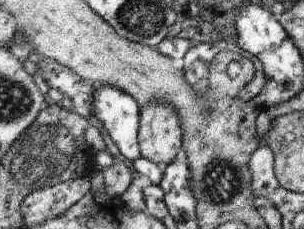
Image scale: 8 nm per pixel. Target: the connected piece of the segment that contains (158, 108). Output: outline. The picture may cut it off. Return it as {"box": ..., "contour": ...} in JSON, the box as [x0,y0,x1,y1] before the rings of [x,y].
{"box":[138,101,183,167],"contour":[[[150,101],[140,108],[138,143],[143,158],[163,167],[172,163],[183,145],[180,117],[166,101]]]}

